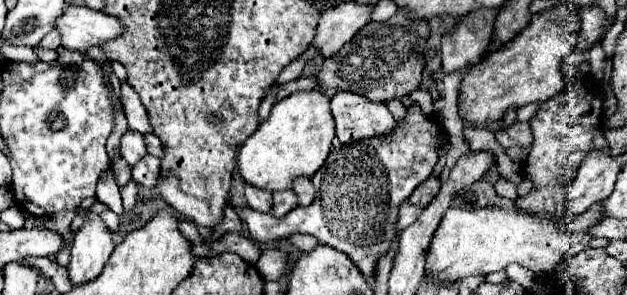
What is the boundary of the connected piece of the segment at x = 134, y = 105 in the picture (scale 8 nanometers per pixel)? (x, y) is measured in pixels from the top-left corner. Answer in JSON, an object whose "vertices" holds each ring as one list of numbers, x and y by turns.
{"vertices":[[122,83,122,103,124,103,128,127,138,133,152,133,152,123,148,119,148,111,128,83]]}

